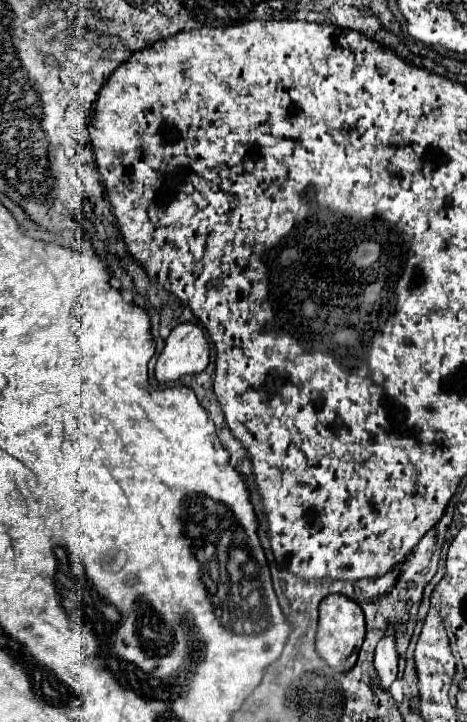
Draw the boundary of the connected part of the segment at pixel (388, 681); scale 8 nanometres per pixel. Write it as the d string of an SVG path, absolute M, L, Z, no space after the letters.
M390 626L386 636L378 642L376 654L374 654L374 668L380 680L380 688L386 692L398 674L398 654L394 644L394 628Z

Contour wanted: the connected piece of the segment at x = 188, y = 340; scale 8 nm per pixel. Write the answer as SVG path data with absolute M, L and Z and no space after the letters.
M178 324L166 338L166 346L156 362L156 380L170 384L182 376L196 376L208 366L208 342L204 332L192 324Z

